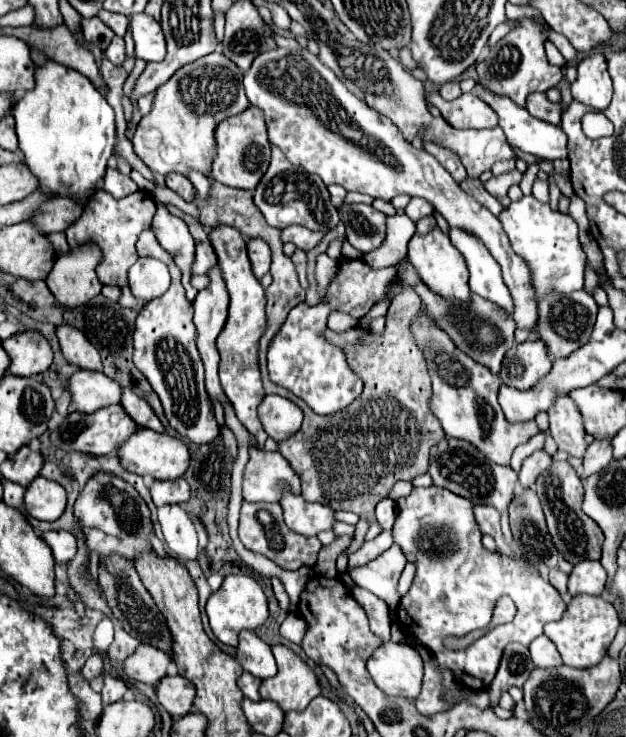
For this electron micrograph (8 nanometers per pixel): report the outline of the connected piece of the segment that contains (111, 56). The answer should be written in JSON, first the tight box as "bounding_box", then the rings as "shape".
{"bounding_box":[106,36,126,66],"shape":[[[114,36],[114,38],[112,38],[110,46],[106,48],[106,56],[108,56],[108,60],[112,60],[112,64],[116,64],[116,66],[120,66],[120,64],[124,62],[124,58],[126,58],[126,54],[124,54],[124,40],[122,40],[120,36]]]}

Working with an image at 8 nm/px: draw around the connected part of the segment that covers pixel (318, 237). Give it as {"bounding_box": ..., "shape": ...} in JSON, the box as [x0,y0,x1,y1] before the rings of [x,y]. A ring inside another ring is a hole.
{"bounding_box":[282,226,324,250],"shape":[[[288,226],[282,230],[282,240],[284,242],[294,242],[296,248],[300,250],[312,250],[316,248],[324,238],[324,232],[314,232],[314,230],[308,230],[304,226]]]}

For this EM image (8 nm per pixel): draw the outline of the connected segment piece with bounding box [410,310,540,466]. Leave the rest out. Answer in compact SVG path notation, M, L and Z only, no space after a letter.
M422 310L422 314L412 322L410 332L424 354L428 364L428 374L432 378L432 396L430 396L430 410L440 420L448 438L460 438L476 444L484 456L492 462L508 466L510 454L518 444L528 442L534 434L538 434L538 426L534 420L508 424L498 404L498 388L500 378L494 376L484 364L472 360L468 354L460 352L452 338L436 326L436 322Z

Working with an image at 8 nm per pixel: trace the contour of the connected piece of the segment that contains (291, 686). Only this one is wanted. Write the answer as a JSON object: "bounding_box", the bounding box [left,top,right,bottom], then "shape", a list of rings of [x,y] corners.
{"bounding_box":[260,646,320,712],"shape":[[[272,646],[278,664],[278,674],[266,678],[260,686],[264,700],[274,700],[284,712],[302,710],[320,694],[320,684],[314,670],[288,646]]]}

